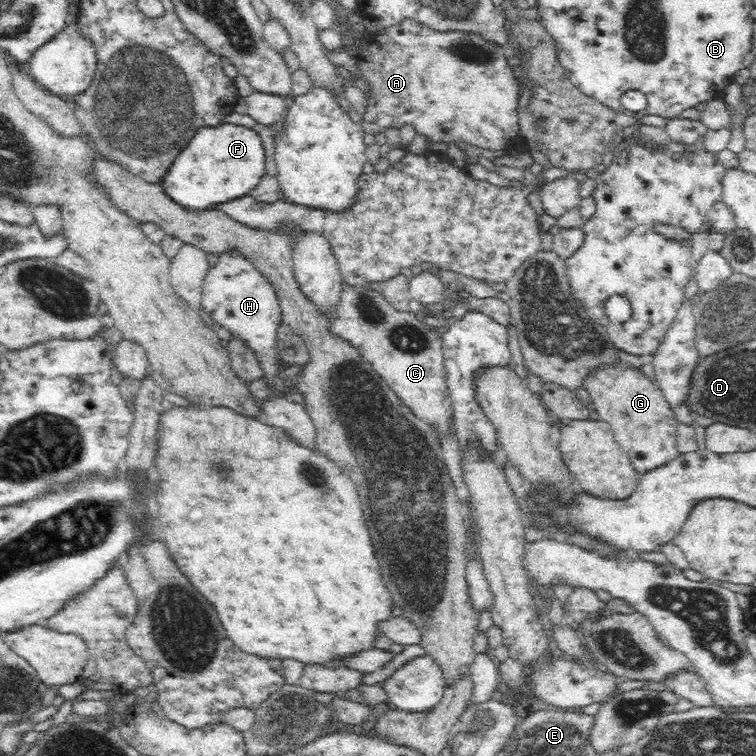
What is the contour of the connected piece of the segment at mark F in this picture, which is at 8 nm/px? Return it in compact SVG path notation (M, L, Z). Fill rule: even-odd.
M236 123L198 128L162 183L176 203L192 210L212 209L214 205L249 195L260 184L265 175L265 152L258 129Z

